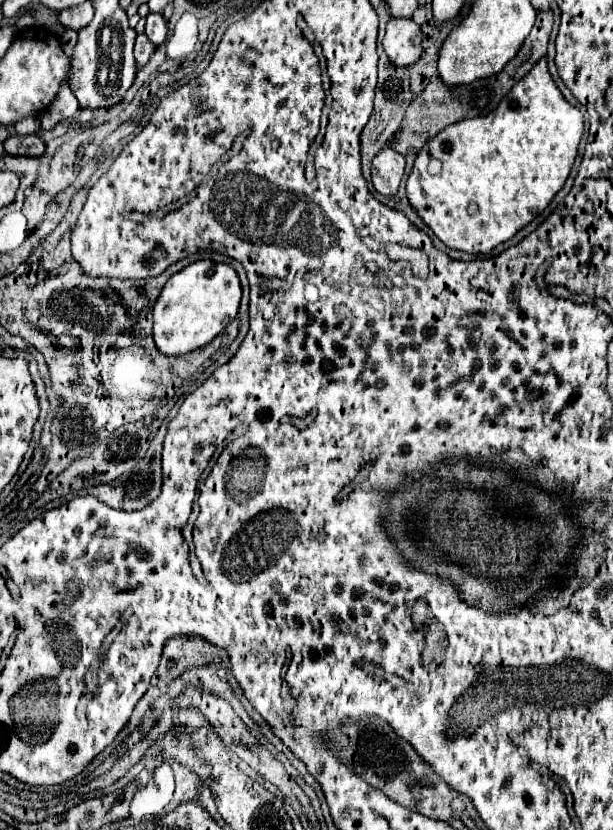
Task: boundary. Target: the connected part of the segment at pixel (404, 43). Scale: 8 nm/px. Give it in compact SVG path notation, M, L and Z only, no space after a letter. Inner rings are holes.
M390 19L382 45L394 65L410 67L420 59L422 53L422 29L414 21Z

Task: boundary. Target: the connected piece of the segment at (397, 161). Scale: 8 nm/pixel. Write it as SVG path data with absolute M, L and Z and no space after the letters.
M384 147L372 161L372 183L378 193L392 197L398 193L400 181L404 177L406 159L392 147Z

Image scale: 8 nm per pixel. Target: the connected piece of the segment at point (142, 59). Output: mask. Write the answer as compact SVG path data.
M138 35L138 37L136 37L134 55L136 55L136 63L138 63L138 67L144 67L144 65L148 63L150 55L154 53L154 49L156 49L156 47L148 41L148 37L146 37L146 35Z

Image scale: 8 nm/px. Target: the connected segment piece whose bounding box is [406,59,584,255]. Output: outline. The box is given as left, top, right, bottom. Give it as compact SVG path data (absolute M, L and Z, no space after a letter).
M540 59L532 73L512 87L494 113L488 117L458 121L424 145L424 151L418 153L412 175L406 183L408 199L446 247L474 255L490 253L494 247L532 223L534 217L550 205L572 171L582 135L582 113L564 99L548 73L546 59Z

